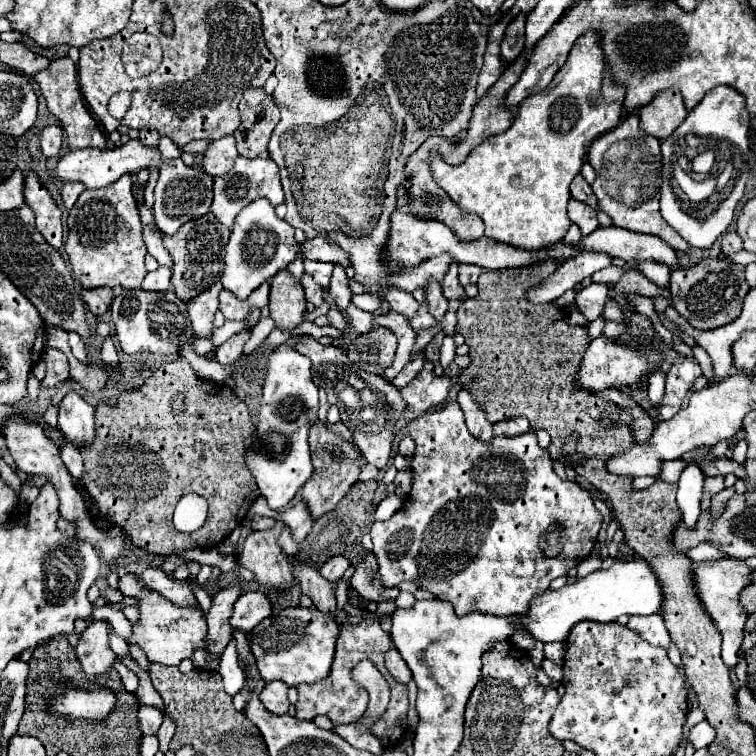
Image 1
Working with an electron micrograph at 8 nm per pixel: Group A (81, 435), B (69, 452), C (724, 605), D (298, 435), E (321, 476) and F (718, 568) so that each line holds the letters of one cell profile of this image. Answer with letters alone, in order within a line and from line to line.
A
B
C F
D
E

